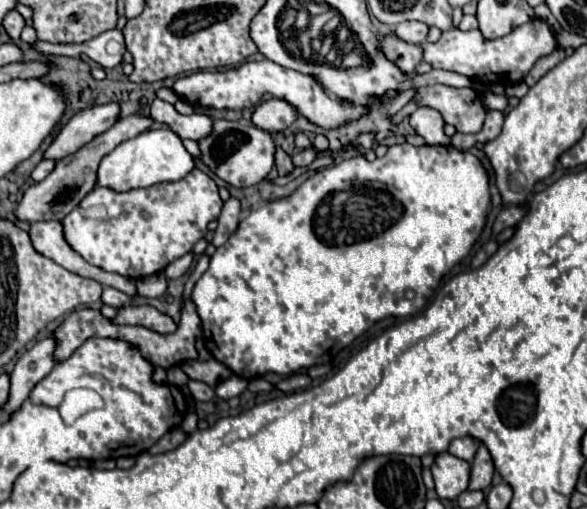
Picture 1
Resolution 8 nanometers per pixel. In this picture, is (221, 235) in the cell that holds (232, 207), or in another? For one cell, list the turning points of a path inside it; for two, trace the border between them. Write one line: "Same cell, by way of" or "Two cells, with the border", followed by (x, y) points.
Same cell, by way of (225, 217)

